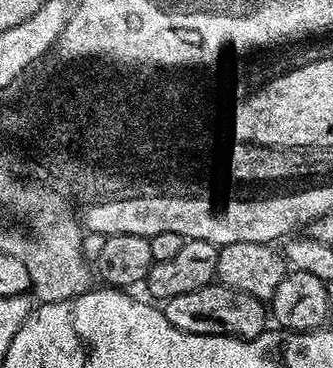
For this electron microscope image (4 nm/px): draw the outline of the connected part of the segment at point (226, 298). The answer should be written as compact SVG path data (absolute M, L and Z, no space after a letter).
M222 285L193 289L193 293L181 293L181 297L166 300L161 310L169 321L169 325L185 333L231 335L234 339L256 339L269 327L269 311L264 300Z

